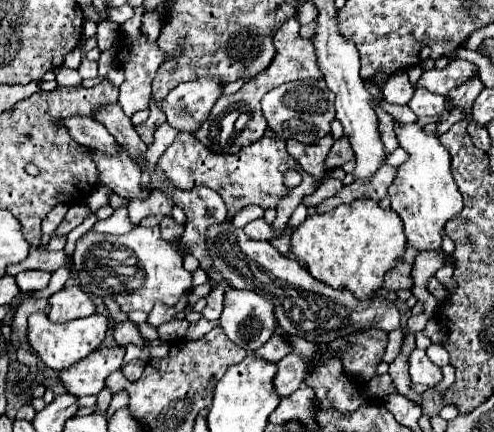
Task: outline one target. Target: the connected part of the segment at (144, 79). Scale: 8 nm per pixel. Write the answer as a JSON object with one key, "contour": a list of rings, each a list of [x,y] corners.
{"contour":[[[139,31],[133,37],[133,47],[127,51],[127,57],[117,57],[117,65],[121,65],[121,69],[125,73],[125,81],[119,87],[119,105],[121,105],[121,109],[127,117],[131,117],[133,113],[149,107],[149,101],[152,99],[152,81],[155,77],[155,71],[169,59],[171,59],[171,53],[165,53],[157,45],[157,41],[147,41],[147,35],[143,31]]]}

